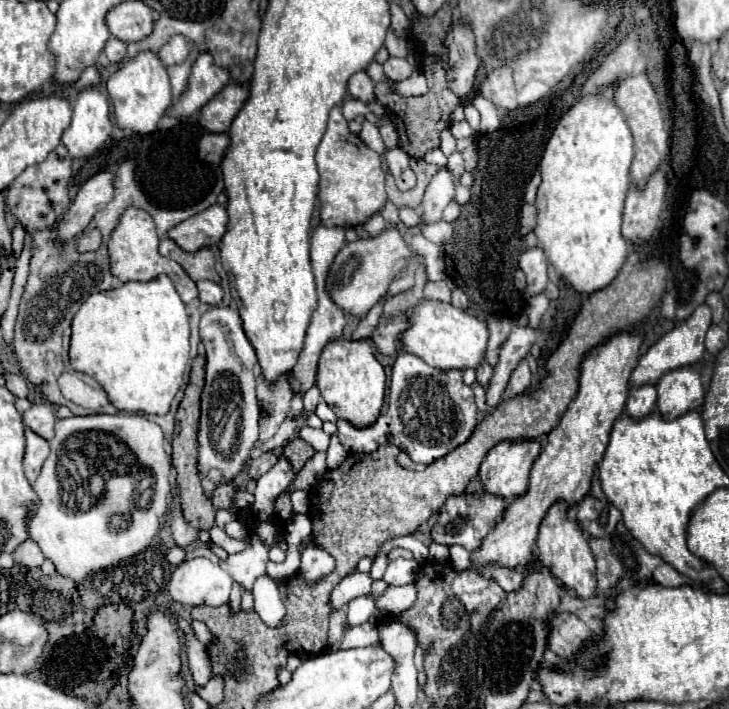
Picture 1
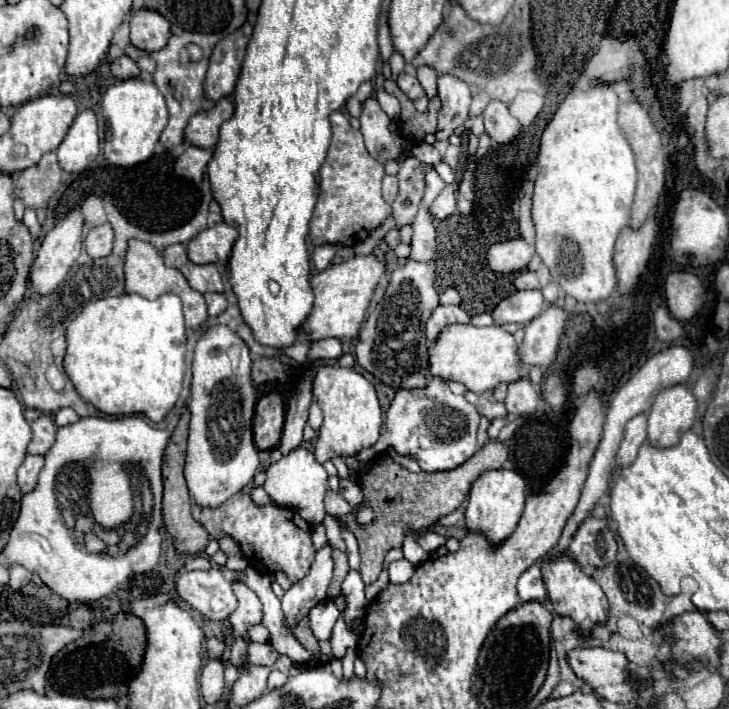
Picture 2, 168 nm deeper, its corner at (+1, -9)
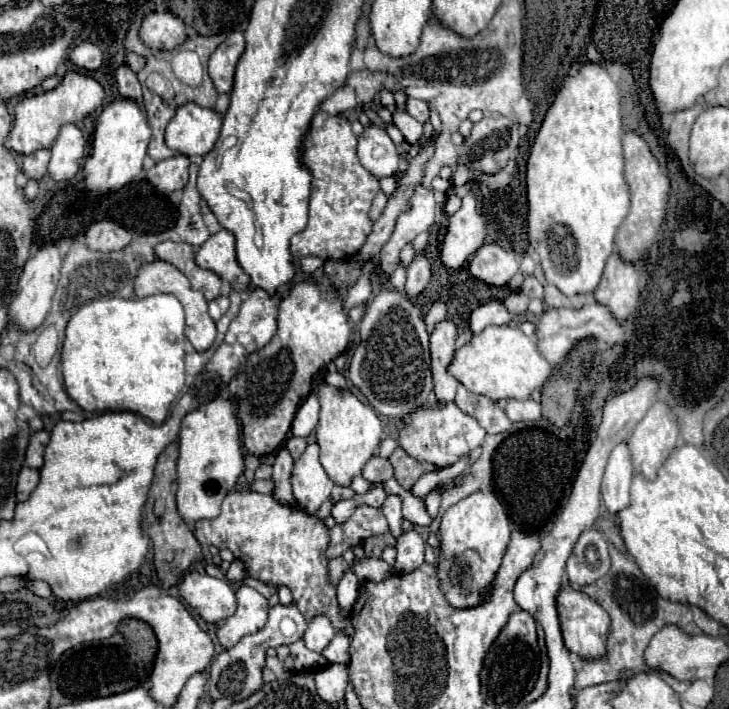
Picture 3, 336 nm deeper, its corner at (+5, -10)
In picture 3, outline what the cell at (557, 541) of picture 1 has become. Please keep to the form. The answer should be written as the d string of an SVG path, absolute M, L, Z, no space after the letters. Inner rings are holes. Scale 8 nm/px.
M567 586L557 596L557 610L559 610L565 648L569 652L573 652L585 660L599 660L599 658L607 656L605 642L609 636L609 618L607 618L607 612L595 600L591 600L587 594Z

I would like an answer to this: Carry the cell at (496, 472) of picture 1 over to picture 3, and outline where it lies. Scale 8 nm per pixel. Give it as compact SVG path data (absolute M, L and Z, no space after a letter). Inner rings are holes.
M473 492L443 514L439 536L441 546L437 554L437 580L441 592L457 610L479 606L491 592L491 584L511 538L507 508L491 492Z

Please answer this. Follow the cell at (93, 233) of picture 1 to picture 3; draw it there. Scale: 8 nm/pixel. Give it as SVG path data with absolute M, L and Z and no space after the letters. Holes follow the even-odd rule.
M111 220L95 222L85 232L85 244L91 250L99 250L99 252L121 250L131 242L133 242L133 234L127 232L123 226L111 222Z

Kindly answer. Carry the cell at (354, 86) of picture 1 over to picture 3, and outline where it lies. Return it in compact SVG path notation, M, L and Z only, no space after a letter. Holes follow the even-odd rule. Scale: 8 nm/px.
M375 124L365 128L359 136L357 156L361 166L377 180L399 174L399 154L389 134Z

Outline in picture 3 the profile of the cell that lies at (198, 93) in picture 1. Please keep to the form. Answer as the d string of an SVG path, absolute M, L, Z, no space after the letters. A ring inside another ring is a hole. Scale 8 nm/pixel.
M233 32L211 54L209 74L211 74L211 80L217 88L217 92L231 92L235 66L237 66L237 60L241 58L243 50L245 50L243 32Z

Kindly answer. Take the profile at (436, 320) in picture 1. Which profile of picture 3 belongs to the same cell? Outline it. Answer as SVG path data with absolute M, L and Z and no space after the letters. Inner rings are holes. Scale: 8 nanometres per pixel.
M487 326L475 334L461 350L455 352L451 362L451 374L471 392L483 394L491 400L515 398L527 400L533 390L541 390L551 376L553 366L543 358L537 342L523 334L523 330L511 326Z

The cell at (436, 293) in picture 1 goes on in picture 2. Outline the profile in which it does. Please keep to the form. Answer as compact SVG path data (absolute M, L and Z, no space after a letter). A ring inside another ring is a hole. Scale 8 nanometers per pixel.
M437 305L427 321L427 341L435 341L435 337L439 335L439 329L449 325L449 323L469 323L471 317L455 305Z

